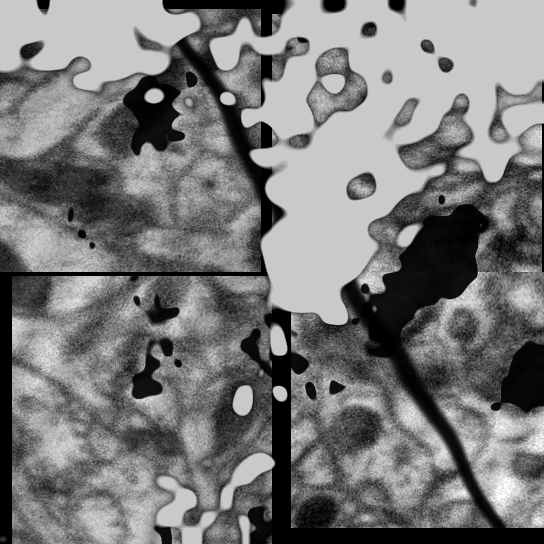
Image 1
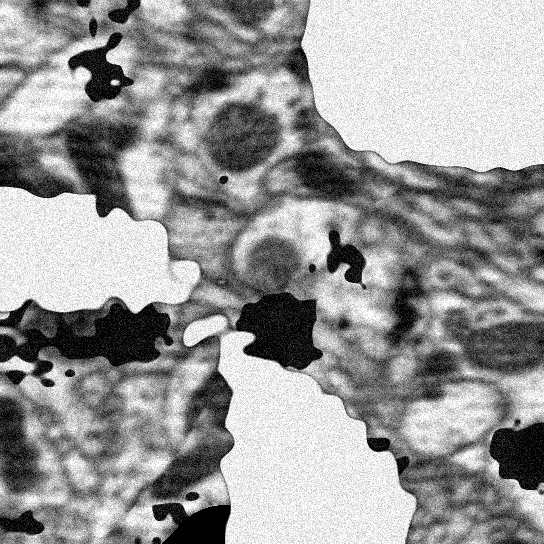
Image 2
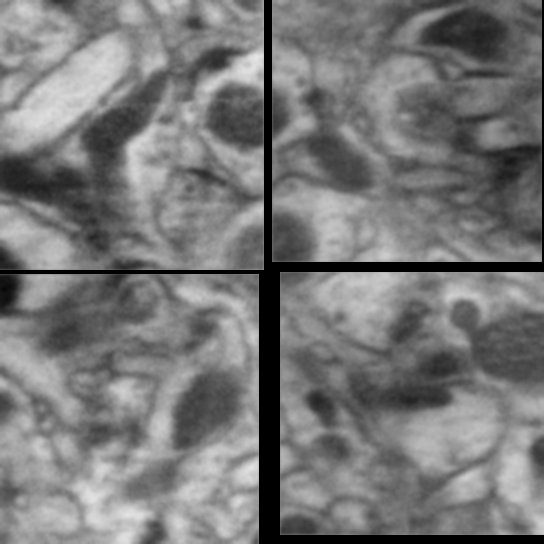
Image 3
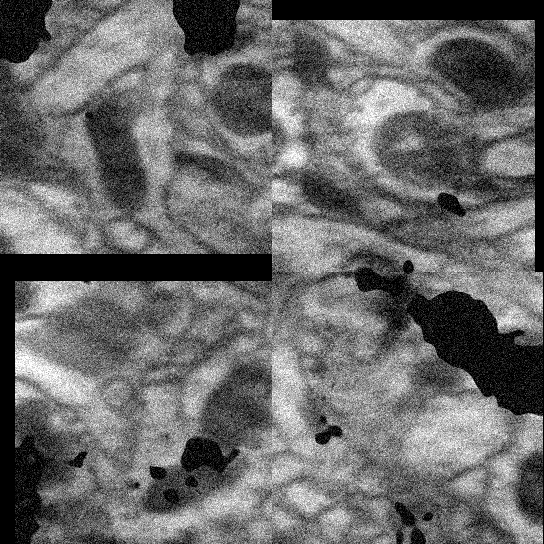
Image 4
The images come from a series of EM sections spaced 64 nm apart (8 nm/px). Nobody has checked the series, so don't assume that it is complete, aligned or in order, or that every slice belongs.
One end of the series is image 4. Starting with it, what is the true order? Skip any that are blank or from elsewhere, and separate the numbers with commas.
4, 2, 3, 1

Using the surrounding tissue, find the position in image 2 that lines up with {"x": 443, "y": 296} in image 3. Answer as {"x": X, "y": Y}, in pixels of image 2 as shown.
{"x": 436, "y": 304}

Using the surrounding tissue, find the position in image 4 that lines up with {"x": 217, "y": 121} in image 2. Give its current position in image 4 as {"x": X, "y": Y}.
{"x": 225, "y": 82}

